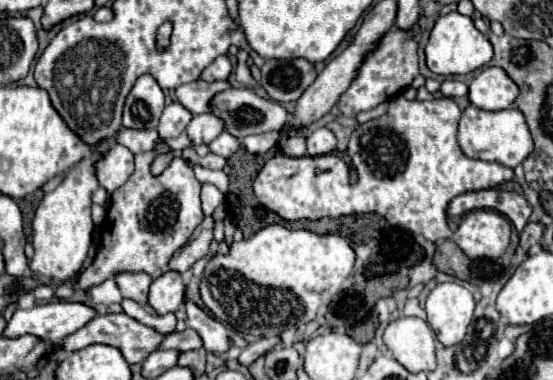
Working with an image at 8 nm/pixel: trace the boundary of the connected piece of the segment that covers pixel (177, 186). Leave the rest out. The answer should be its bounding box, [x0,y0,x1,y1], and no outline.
[75,139,203,289]

